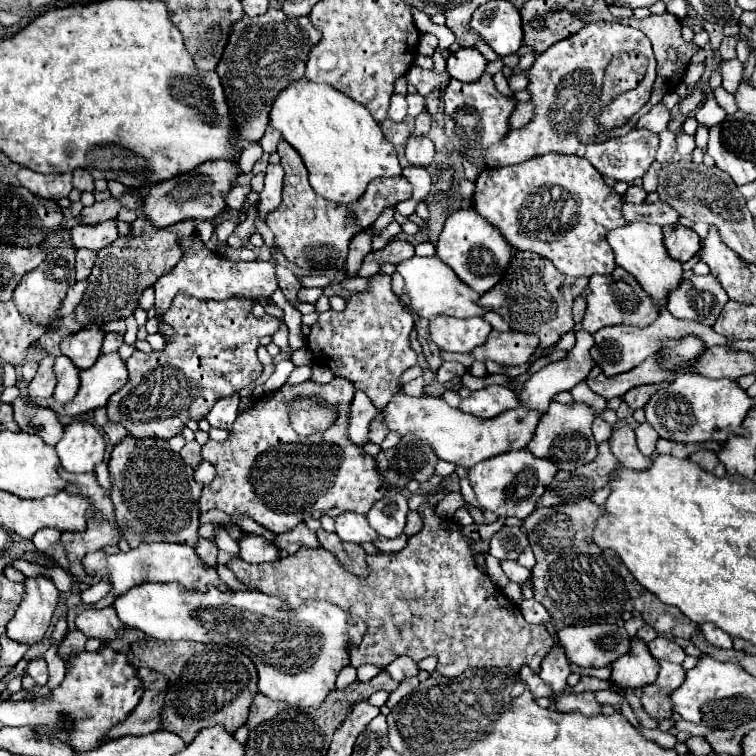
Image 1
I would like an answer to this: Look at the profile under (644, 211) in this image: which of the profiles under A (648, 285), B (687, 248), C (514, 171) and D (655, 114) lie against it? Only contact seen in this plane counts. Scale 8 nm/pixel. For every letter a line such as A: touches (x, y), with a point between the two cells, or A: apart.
A: touches (647, 222)
B: touches (670, 224)
C: touches (622, 214)
D: apart

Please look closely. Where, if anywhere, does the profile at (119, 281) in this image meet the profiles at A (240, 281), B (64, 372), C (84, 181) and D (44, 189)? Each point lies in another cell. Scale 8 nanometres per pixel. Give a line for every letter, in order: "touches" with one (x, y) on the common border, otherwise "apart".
A: touches (177, 261)
B: apart
C: apart
D: apart

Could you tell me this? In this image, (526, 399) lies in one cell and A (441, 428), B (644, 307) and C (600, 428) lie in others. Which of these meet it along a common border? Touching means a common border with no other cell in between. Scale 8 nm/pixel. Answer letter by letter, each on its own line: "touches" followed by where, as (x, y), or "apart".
A: touches (532, 409)
B: touches (587, 332)
C: apart

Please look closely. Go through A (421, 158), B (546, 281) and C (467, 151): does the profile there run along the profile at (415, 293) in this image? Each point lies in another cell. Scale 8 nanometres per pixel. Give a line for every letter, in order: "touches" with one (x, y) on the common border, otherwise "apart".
A: apart
B: touches (481, 305)
C: apart

